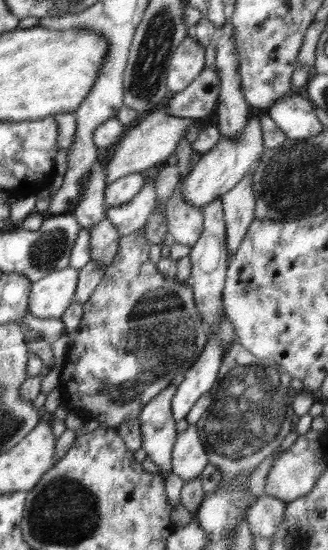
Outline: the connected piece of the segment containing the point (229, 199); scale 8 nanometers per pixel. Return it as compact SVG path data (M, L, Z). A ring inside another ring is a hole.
M259 160L232 190L220 197L225 218L225 241L229 258L234 256L242 239L246 236L250 224L257 219L254 212L256 201L252 190L252 181L253 172L258 163Z

